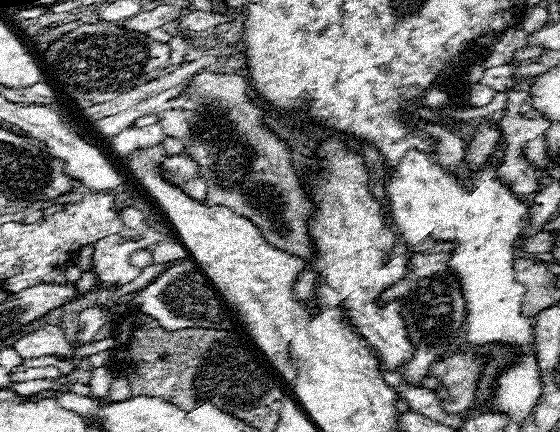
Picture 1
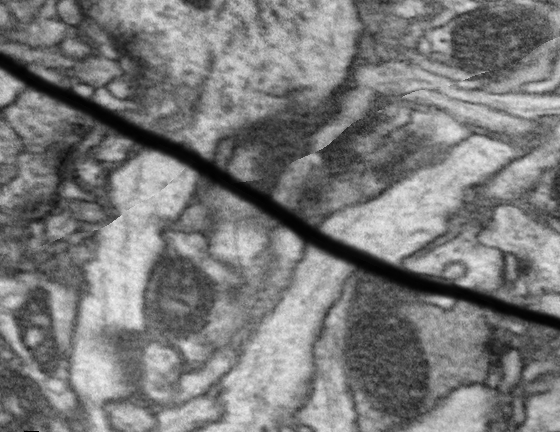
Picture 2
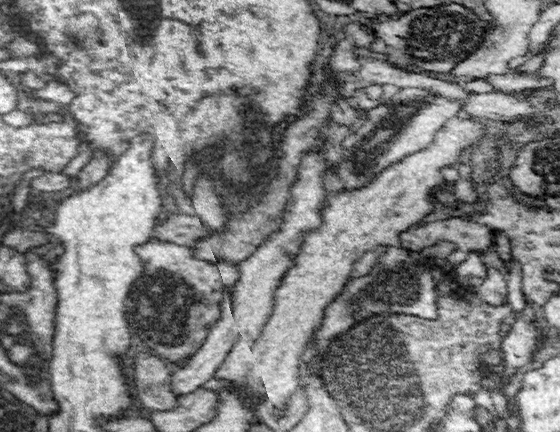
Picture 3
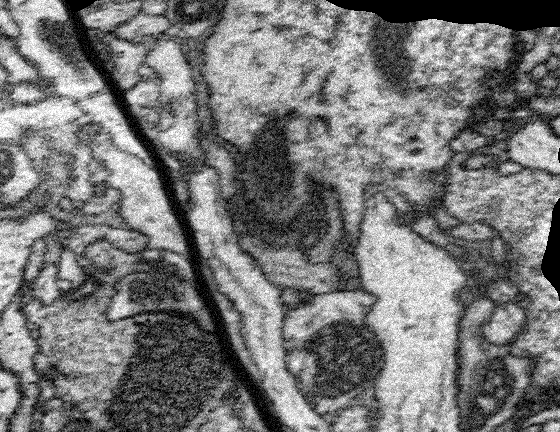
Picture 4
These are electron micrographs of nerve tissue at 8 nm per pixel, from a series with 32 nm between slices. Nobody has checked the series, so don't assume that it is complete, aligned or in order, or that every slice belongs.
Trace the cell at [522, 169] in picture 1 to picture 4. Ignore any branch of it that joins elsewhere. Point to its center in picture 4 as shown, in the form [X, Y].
[467, 232]

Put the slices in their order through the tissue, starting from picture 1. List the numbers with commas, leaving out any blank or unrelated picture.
1, 2, 3, 4

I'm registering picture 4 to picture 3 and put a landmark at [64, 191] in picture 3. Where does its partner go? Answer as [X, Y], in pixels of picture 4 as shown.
[452, 239]

